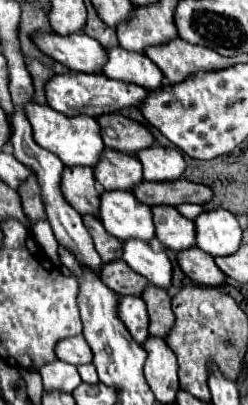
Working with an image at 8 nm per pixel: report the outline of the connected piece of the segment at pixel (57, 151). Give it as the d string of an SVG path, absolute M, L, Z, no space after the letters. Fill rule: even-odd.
M30 101L24 105L24 113L26 113L26 119L32 123L32 135L34 135L34 141L52 151L54 155L58 155L62 159L64 165L68 167L74 167L74 165L96 165L98 159L100 159L100 153L104 149L104 143L102 143L102 135L100 135L100 127L98 123L88 117L88 115L76 115L76 117L68 117L64 113L58 113L54 111L52 107L48 105L40 105L36 101Z

